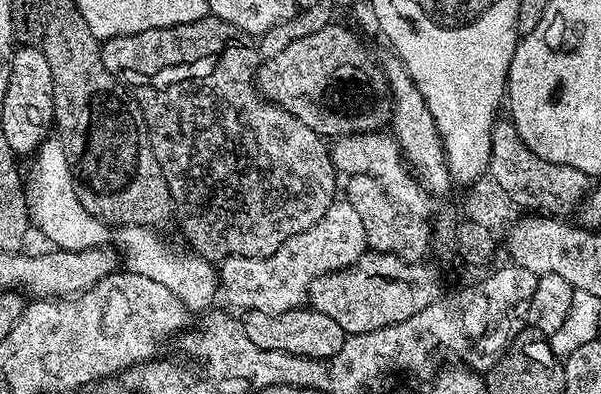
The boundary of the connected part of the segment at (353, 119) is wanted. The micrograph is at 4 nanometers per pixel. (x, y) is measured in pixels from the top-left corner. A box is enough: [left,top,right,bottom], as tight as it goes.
[255,24,391,140]

